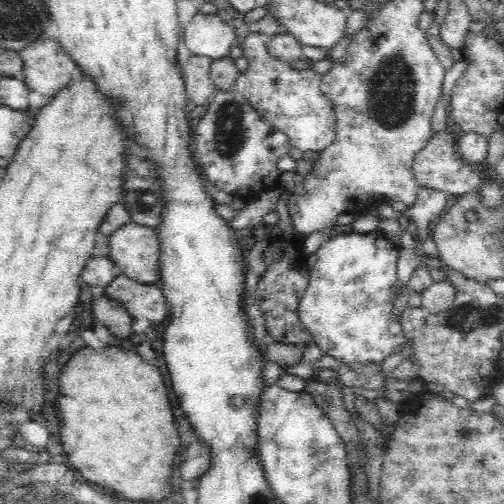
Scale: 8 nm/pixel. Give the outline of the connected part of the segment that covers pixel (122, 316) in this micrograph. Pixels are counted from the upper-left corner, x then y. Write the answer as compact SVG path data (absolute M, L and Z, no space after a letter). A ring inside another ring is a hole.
M95 290L91 306L95 320L103 324L112 335L128 339L130 334L134 334L131 328L133 318L118 301Z

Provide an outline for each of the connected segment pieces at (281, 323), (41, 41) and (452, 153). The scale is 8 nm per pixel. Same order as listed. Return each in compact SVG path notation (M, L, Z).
M290 238L280 242L280 246L283 248L280 261L274 261L271 255L276 251L266 251L263 255L267 270L258 280L255 302L264 314L265 329L275 339L275 343L303 347L313 342L313 336L302 326L297 313L300 297L309 284L309 268L306 265L308 255L304 253L305 246L300 239Z
M45 33L18 53L23 60L22 80L29 91L52 99L71 82L70 74L76 68L74 61L58 41Z
M449 123L442 134L430 136L426 146L414 158L412 171L414 171L414 179L418 186L444 191L448 197L452 195L458 199L468 193L478 193L485 178L482 166L470 166L463 161L457 149L459 139L452 131Z

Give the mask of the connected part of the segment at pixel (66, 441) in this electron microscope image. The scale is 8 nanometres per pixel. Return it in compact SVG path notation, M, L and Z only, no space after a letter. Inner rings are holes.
M118 346L102 352L82 348L62 368L56 412L68 466L85 482L116 494L116 499L158 502L169 495L172 466L182 449L158 367Z

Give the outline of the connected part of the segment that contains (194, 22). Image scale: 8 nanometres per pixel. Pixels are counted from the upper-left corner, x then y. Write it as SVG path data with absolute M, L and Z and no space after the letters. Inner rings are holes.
M199 13L184 25L184 44L192 56L212 60L228 57L235 38L234 27L222 21L218 15Z

